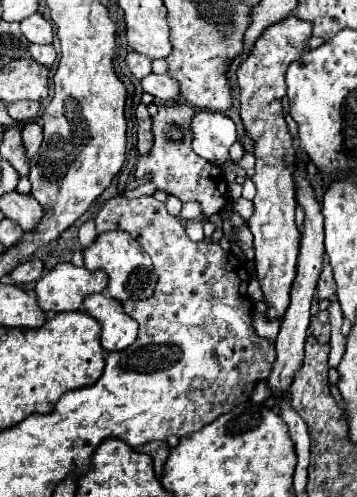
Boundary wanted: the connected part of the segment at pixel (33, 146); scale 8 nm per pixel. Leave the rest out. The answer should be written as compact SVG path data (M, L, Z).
M36 121L26 123L26 127L22 129L22 137L24 137L24 145L26 145L26 155L34 157L42 145L42 127Z

